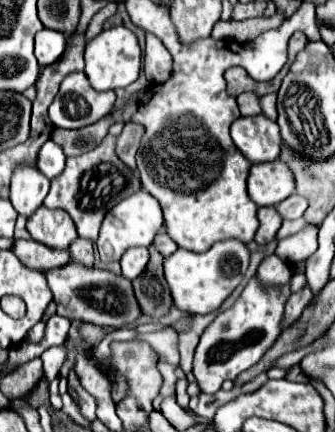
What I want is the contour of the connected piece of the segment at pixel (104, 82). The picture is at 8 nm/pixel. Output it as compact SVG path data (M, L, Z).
M111 27L101 31L85 47L85 75L91 81L91 87L97 91L109 91L131 85L139 77L141 69L141 47L133 31L127 27Z

